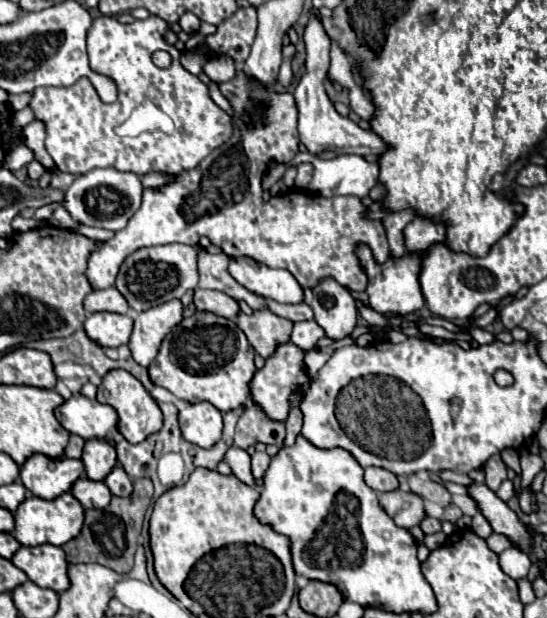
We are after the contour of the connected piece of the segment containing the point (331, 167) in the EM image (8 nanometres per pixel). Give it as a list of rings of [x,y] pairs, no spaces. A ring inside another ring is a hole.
[[[344,154],[334,160],[310,158],[314,166],[312,182],[308,190],[330,198],[330,196],[358,196],[366,198],[370,190],[378,184],[380,166],[378,162],[368,162],[362,156]]]

